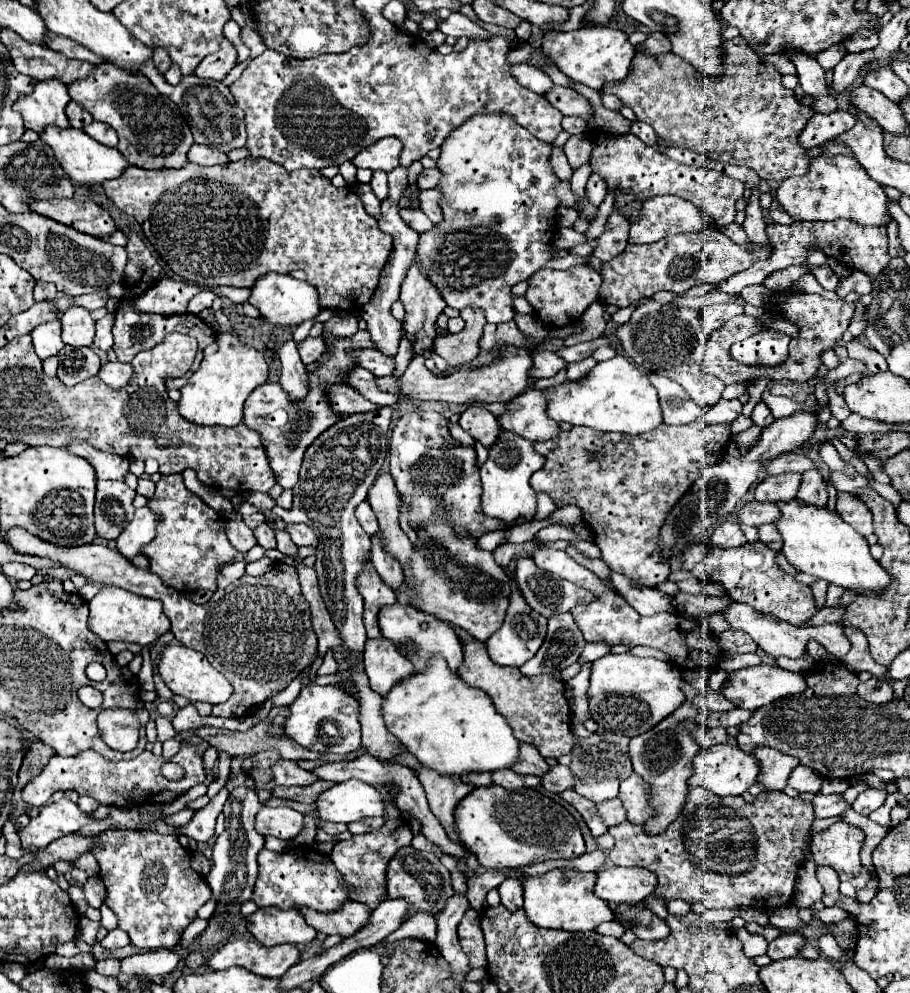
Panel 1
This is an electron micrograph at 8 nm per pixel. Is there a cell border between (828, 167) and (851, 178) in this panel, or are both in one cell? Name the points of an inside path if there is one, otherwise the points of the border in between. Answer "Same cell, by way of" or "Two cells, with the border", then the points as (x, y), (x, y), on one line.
Same cell, by way of (840, 177)

